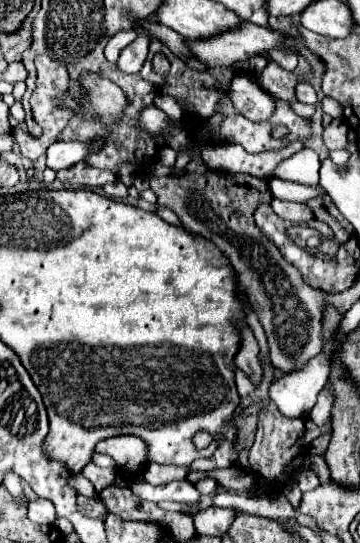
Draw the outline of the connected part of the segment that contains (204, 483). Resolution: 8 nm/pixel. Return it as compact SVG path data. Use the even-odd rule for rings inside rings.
M205 478L195 483L194 486L201 495L209 495L217 490L219 484L214 479Z

